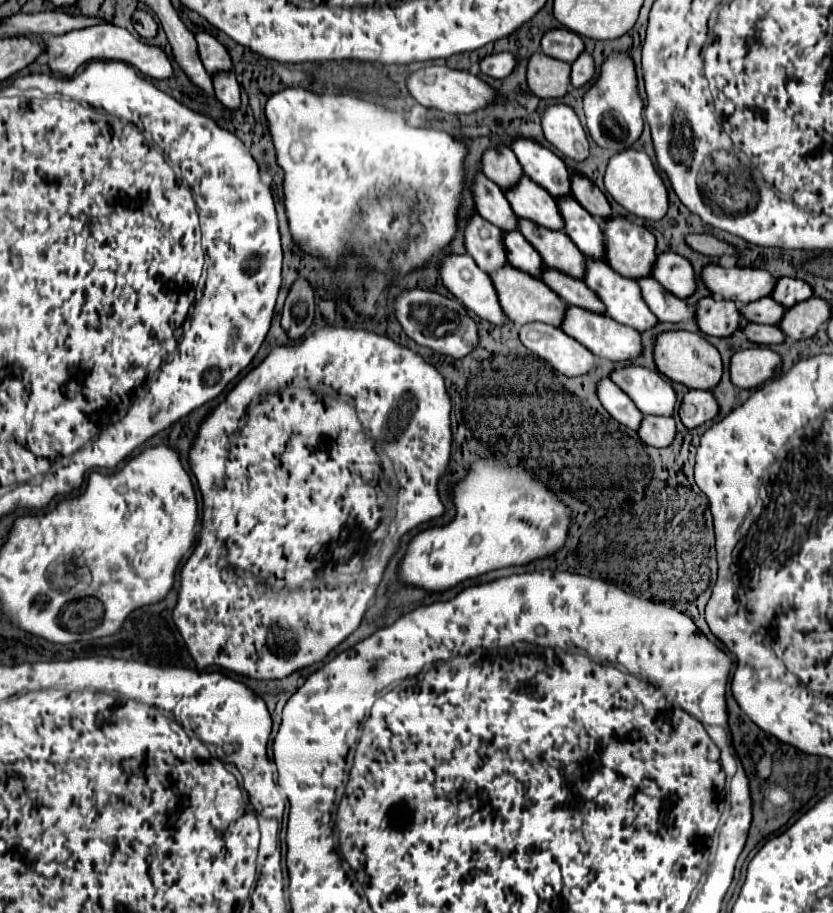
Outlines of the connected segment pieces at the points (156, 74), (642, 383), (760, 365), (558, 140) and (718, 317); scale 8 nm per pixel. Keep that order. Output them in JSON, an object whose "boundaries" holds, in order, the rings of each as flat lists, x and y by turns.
{"boundaries":[[[101,24,101,26,93,26,93,28,73,30,63,36,53,36,47,40,45,54,49,54,51,70,65,74,65,76,73,76,79,66,83,66,85,62,91,62,91,60,121,60,121,62,135,66,149,78,157,78,157,80,173,78,171,60,159,46,145,44,145,42,137,40,133,34,129,34,127,28,119,28,113,24]],[[625,364,609,374,609,378,633,400,641,414,671,416,675,406,675,390,659,372,637,364]],[[749,348,735,352,729,364,731,382,737,388,757,388,775,374,775,368,781,366,779,354,769,348]],[[567,104,547,106,541,118,541,126,545,138,565,156,573,160,585,160,589,156,589,142,585,130,571,106]],[[707,296,697,302,695,322,703,334,721,338,739,330,739,312,733,302]]]}

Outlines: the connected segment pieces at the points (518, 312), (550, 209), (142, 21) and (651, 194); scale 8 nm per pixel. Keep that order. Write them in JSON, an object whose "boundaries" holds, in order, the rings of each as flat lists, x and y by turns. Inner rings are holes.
{"boundaries":[[[505,264,501,266,499,270,495,270,493,274,489,274,493,286,495,286,495,292,497,292,497,298,499,298,499,304,505,312,505,316,521,326,521,324,527,324,527,322,545,322,545,324,553,324,553,326,559,326,561,324,561,318,565,314,565,304,563,300,547,286,543,284,539,278,511,266,511,264]],[[523,174,519,182,505,192,505,198,509,200,517,216,529,218,539,226,545,226,551,230,563,230,563,218,557,210,555,198,551,198,547,190,539,188,539,184,535,184,529,176]],[[137,10,133,14,133,26,135,26,135,30,143,38,153,38,157,34,157,22,155,22,155,18,149,12,145,12,145,10]],[[627,148,611,156,605,170,605,188,627,212,645,220,661,220,667,212,667,188,663,184,663,178,657,172,653,160,641,150]]]}

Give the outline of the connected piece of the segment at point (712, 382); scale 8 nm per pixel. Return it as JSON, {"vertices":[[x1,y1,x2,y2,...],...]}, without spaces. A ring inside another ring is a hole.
{"vertices":[[669,330,661,332,653,340,653,360,657,370,679,384,685,384,687,388,699,388,699,390,711,390,721,380,723,364,721,356,715,346,711,346,701,334,685,332,685,330]]}

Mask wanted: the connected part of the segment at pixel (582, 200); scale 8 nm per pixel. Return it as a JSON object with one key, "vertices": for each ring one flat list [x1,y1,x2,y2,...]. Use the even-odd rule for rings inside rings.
{"vertices":[[579,172,571,174,571,194,593,216,609,218,613,214,605,194,585,174,579,174]]}

